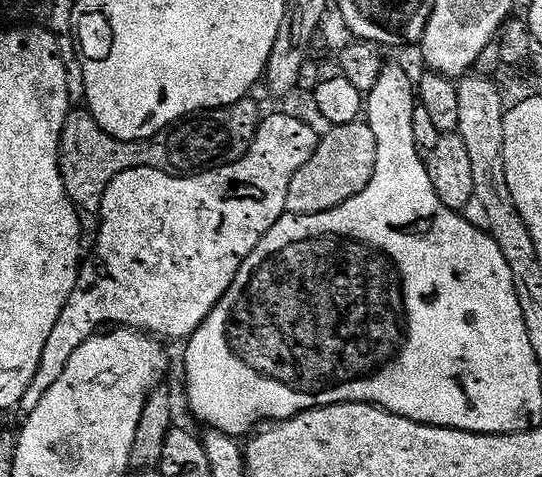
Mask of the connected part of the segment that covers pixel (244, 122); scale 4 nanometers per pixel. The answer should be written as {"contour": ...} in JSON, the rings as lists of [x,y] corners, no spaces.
{"contour":[[[252,96],[245,97],[218,109],[202,109],[192,114],[191,119],[174,123],[147,141],[124,141],[115,139],[99,127],[88,108],[74,108],[67,115],[61,132],[59,167],[63,175],[63,187],[74,205],[82,214],[100,214],[103,195],[107,187],[123,171],[132,169],[163,169],[174,175],[196,175],[220,165],[235,163],[251,147],[263,120],[263,112],[253,102]]]}

